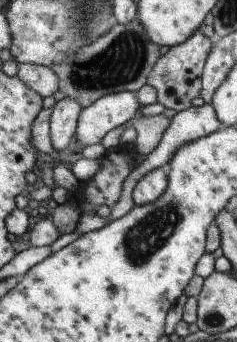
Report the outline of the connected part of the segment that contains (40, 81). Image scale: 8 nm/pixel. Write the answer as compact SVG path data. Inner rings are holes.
M18 63L18 79L42 98L58 91L58 77L51 68L30 63Z

